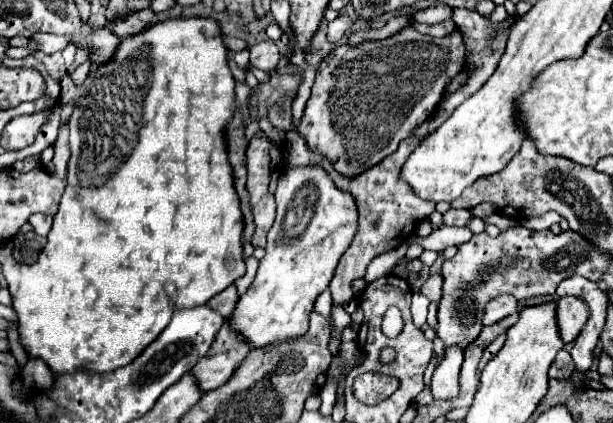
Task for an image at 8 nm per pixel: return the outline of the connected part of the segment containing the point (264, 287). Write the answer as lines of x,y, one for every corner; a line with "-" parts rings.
286,166
286,170
280,172
278,178
278,190
276,190
276,220
268,232
268,244
266,244
266,256
260,260
258,274
252,282
252,286
246,290
246,294
236,304
236,310
232,314
232,326
240,330
240,334
254,346
262,348
272,342
282,342
288,338
298,338
308,330
308,316
314,308
316,296
330,284
332,274
336,270
338,260
342,258
344,250
348,250
352,238
358,230
358,212
356,212
356,200
346,190
340,190
336,184
332,184
330,174
318,166

